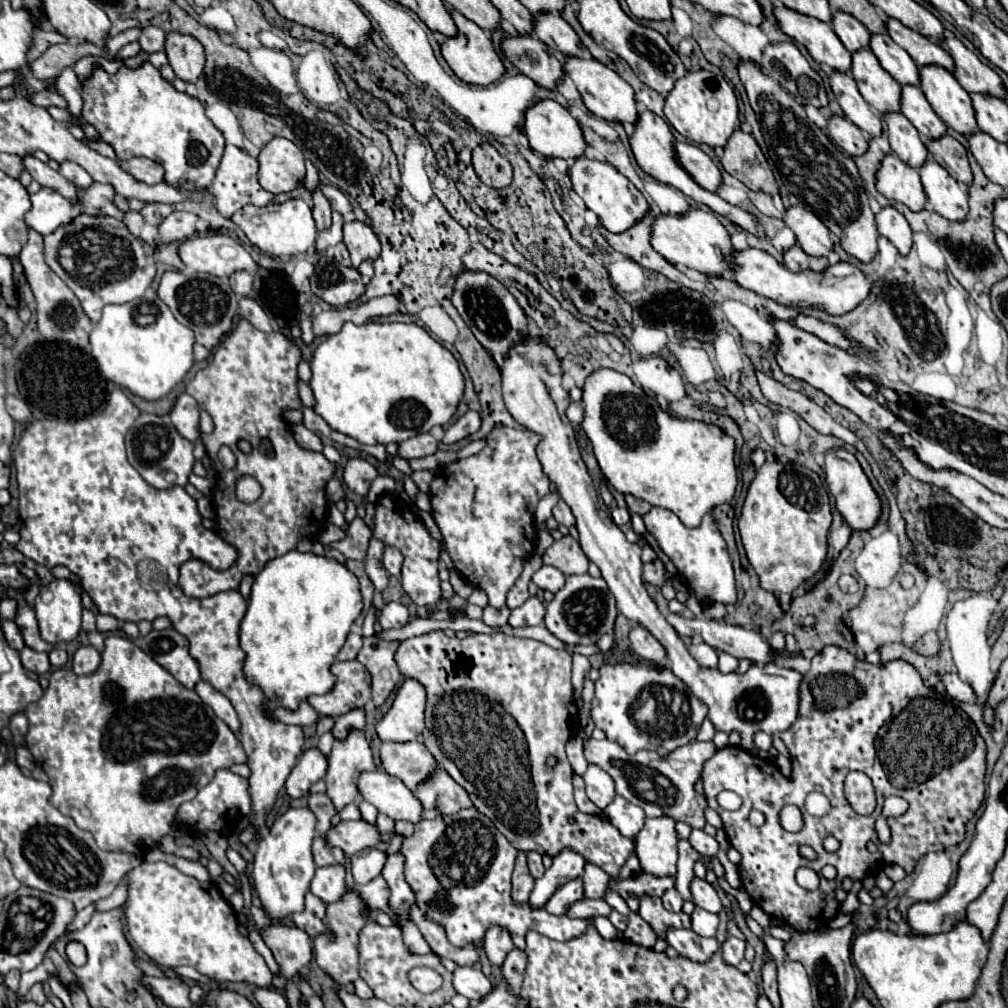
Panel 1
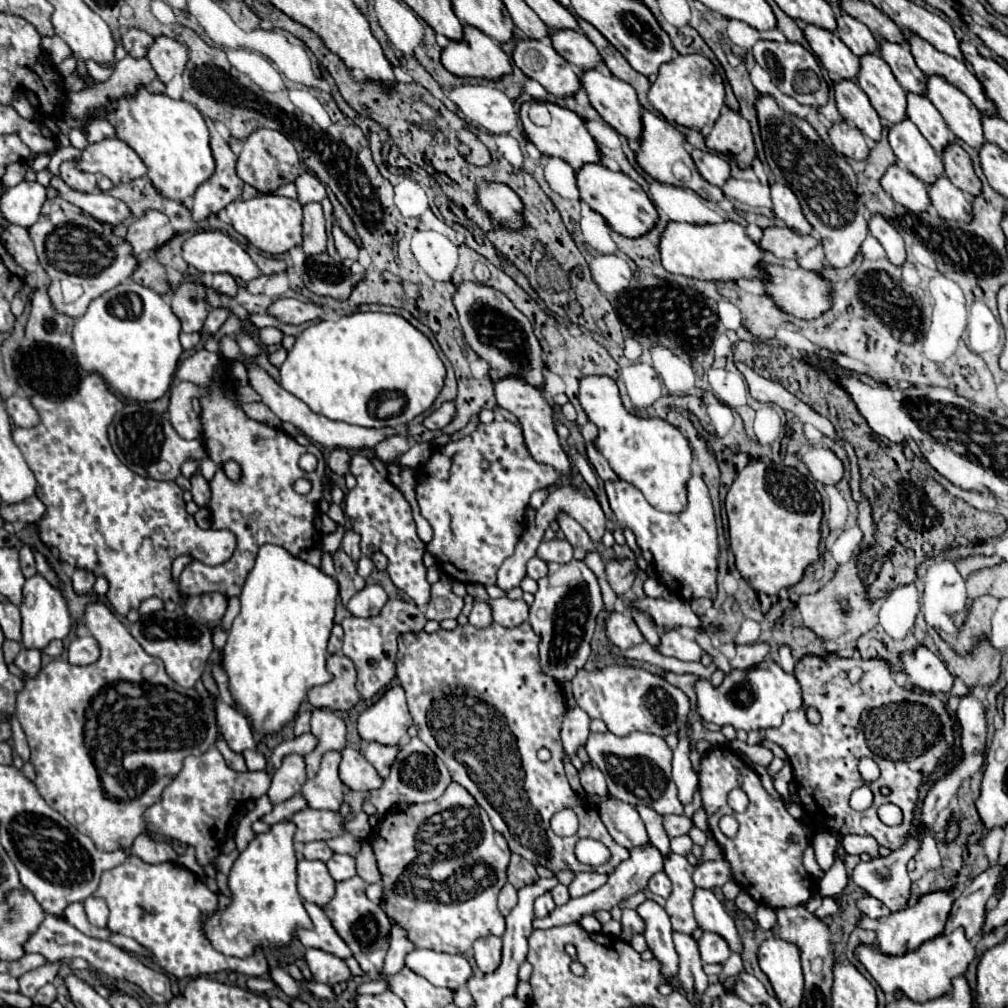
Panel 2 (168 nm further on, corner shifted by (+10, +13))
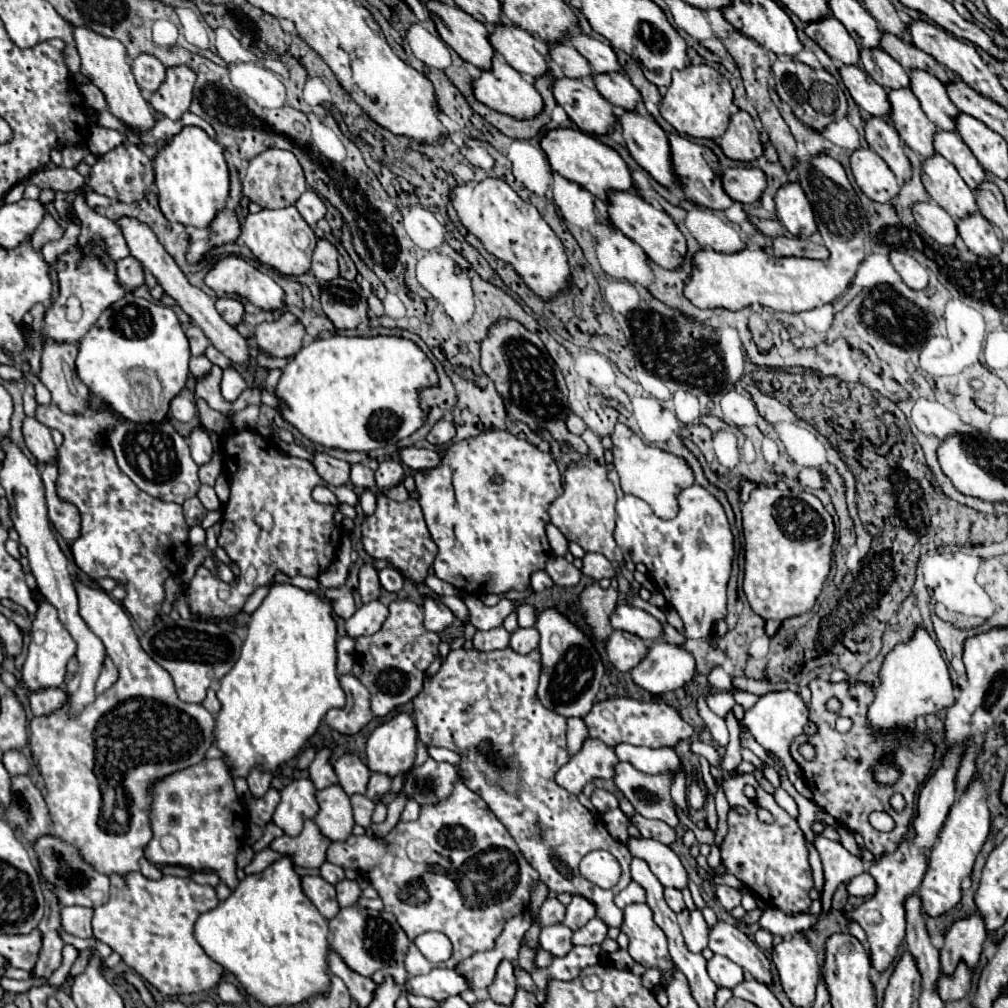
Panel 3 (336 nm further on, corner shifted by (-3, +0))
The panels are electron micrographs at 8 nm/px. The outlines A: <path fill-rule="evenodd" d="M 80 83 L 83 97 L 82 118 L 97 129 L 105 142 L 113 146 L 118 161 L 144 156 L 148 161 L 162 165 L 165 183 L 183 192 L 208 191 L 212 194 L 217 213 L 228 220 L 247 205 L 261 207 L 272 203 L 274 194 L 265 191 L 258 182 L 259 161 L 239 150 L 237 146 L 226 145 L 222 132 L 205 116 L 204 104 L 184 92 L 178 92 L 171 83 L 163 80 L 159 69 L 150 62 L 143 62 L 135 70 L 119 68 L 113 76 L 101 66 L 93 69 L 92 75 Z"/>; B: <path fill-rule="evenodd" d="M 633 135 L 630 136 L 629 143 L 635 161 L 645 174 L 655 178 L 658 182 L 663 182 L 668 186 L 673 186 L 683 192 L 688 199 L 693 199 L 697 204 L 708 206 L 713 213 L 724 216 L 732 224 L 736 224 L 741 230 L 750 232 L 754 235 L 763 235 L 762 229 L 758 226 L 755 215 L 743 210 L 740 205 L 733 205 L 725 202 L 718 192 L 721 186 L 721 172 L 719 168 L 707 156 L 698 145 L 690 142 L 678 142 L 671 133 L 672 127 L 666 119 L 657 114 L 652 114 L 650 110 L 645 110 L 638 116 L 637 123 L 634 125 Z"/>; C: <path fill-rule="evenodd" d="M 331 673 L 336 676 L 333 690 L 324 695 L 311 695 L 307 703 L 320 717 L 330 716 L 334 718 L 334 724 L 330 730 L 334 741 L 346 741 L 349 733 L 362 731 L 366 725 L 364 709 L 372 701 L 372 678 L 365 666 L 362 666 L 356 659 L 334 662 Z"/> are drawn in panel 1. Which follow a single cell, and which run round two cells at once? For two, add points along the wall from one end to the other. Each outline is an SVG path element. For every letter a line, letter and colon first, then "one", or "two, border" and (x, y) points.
A: two, border (225, 144), (212, 182), (207, 188), (208, 190)
B: two, border (675, 140), (673, 145), (678, 163), (701, 186), (715, 193)
C: two, border (363, 709), (351, 709), (347, 713), (342, 713), (334, 718)

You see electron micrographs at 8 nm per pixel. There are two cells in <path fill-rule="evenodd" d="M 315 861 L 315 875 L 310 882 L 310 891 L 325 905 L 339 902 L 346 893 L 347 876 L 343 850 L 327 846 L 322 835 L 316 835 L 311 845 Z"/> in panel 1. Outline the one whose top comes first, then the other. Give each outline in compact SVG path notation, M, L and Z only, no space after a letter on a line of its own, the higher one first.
M316 835L316 838L313 839L311 851L316 867L345 864L345 853L343 850L327 846L322 835Z
M344 865L316 867L310 882L310 891L325 905L339 902L346 893Z

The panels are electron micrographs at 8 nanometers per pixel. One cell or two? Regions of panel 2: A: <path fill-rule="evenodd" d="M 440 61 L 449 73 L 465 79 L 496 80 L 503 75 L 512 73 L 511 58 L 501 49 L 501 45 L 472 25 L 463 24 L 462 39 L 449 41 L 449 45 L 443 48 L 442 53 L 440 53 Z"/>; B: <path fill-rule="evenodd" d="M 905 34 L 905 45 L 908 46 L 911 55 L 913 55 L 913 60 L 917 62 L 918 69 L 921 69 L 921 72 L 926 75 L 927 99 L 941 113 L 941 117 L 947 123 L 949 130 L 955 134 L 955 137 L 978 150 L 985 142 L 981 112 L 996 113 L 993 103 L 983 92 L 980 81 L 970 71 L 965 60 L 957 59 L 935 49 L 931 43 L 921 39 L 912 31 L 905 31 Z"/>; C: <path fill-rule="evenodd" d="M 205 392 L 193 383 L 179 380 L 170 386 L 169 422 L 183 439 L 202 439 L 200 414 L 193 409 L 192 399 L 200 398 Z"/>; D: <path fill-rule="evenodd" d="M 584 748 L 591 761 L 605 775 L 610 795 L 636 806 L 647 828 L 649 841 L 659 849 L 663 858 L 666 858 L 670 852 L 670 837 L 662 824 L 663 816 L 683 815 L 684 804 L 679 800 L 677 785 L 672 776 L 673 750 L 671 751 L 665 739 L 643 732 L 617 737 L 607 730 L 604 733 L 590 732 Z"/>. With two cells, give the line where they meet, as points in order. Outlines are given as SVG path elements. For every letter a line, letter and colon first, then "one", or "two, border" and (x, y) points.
A: one
B: two, border (926, 76), (928, 74), (942, 76), (951, 84), (954, 84), (980, 112)
C: one
D: two, border (636, 806), (642, 804), (663, 815)

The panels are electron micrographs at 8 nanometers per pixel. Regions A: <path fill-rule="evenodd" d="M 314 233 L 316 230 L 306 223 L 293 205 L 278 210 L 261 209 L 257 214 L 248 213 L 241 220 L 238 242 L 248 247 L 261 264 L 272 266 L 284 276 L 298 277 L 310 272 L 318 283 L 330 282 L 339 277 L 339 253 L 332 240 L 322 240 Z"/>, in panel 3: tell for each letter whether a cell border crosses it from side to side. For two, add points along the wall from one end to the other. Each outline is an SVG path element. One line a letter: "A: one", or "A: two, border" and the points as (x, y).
A: two, border (319, 237), (316, 240), (311, 255), (310, 271)

